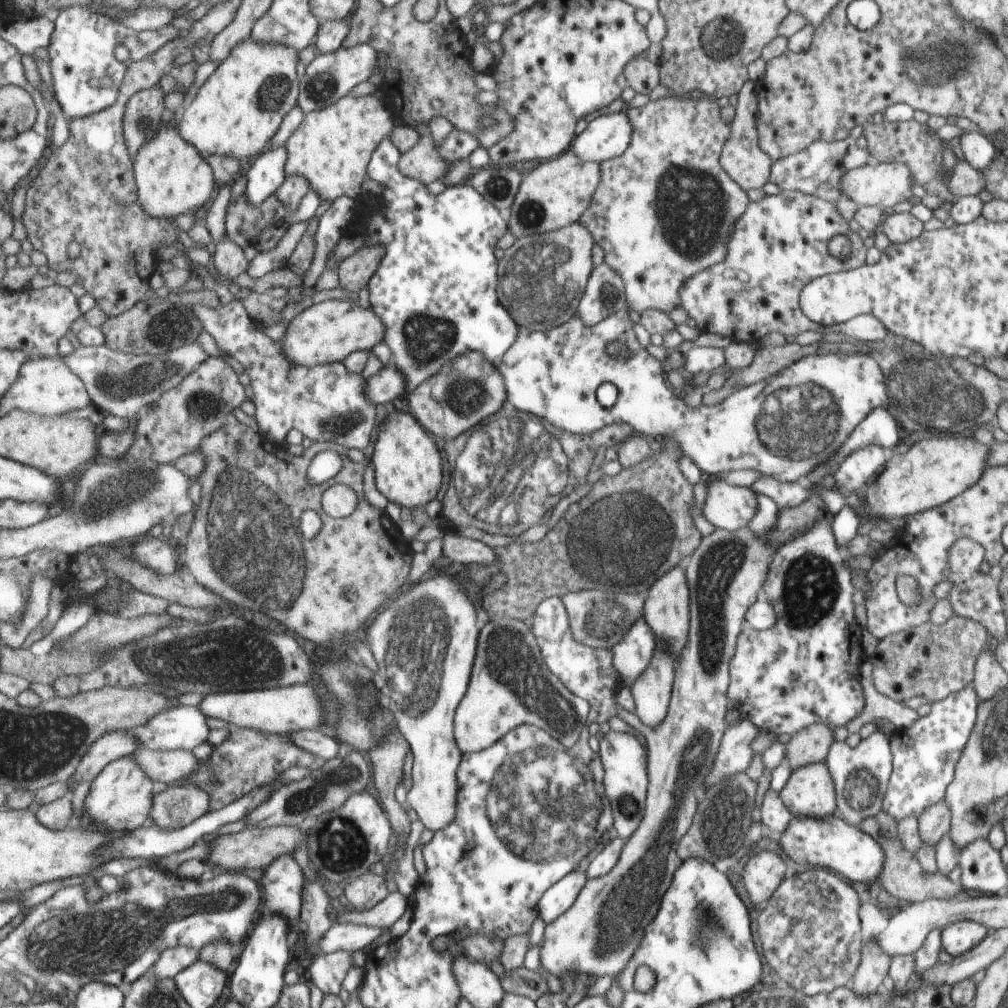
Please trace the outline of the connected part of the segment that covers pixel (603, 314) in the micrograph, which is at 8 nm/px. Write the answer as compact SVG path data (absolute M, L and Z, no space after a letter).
M606 261L594 268L587 282L586 294L577 308L585 325L594 327L610 315L628 310L622 279Z

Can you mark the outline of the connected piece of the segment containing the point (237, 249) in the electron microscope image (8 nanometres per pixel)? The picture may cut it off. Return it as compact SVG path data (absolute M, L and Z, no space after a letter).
M226 235L215 245L211 267L216 270L222 280L229 281L242 276L250 270L250 262L246 258L246 252L234 241L228 241Z

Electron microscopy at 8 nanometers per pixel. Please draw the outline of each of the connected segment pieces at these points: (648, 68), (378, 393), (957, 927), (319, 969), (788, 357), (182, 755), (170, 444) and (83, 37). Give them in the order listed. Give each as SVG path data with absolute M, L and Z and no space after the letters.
M638 55L625 68L630 88L638 94L650 94L661 84L660 68L646 55Z
M391 364L383 366L378 374L372 375L366 382L369 402L385 411L390 409L393 400L407 392L405 376Z
M977 921L952 923L941 932L941 948L953 957L964 955L986 938L986 927Z
M338 951L332 954L320 954L310 967L312 980L326 995L338 995L342 992L348 970L354 964L354 952Z
M817 341L811 345L800 345L794 342L781 347L758 347L750 366L742 370L735 369L722 388L705 390L703 404L707 407L720 404L736 391L778 374L784 367L794 364L805 356L824 353L823 343L824 341Z
M142 747L134 756L154 781L167 784L186 779L199 768L198 758L187 749L155 751Z
M210 357L196 372L193 372L184 382L175 389L168 391L158 402L158 406L152 406L150 416L140 422L138 438L133 446L130 457L134 463L156 461L159 463L174 464L179 458L199 450L203 440L213 432L234 421L232 412L240 408L246 400L246 386L240 380L239 372L228 362L226 357Z
M86 6L70 7L56 20L57 30L48 48L51 58L55 96L68 121L97 115L113 107L121 96L129 65L118 61L116 50L126 46L131 62L138 62L166 48L184 36L185 31L168 25L163 29L137 31L108 15L93 12Z

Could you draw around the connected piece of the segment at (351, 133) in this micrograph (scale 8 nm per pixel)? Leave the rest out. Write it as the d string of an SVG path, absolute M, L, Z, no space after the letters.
M372 95L354 97L345 96L336 104L328 108L322 108L305 115L299 128L292 134L286 142L289 148L289 161L287 164L287 174L307 176L312 183L313 189L316 189L323 200L338 200L343 196L356 198L361 193L362 182L368 175L368 166L372 162L373 155L376 153L378 144L391 136L394 124L392 116L386 110L386 106Z

